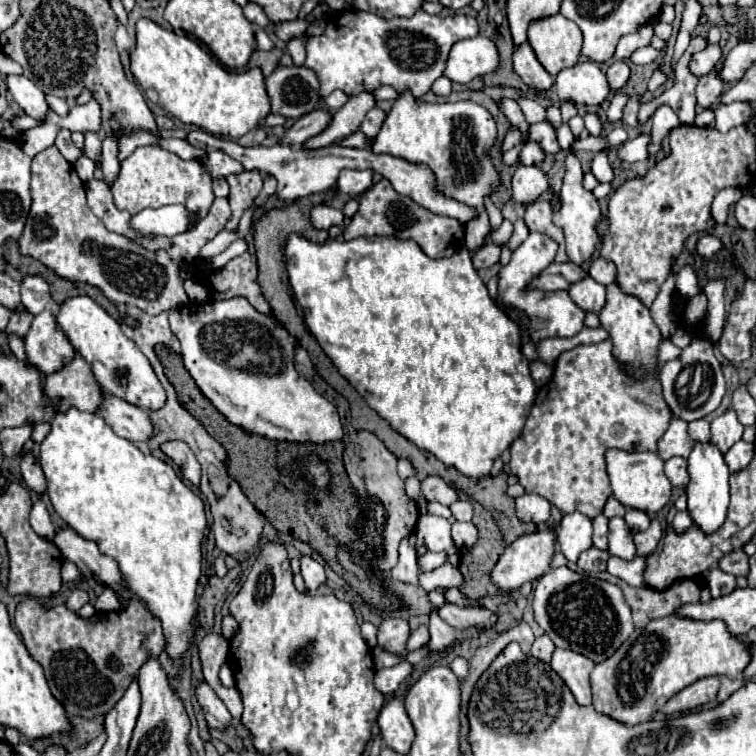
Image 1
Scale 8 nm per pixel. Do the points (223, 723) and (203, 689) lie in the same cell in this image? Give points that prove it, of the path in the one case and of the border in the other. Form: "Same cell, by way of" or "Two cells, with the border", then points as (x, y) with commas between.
Same cell, by way of (213, 707)

